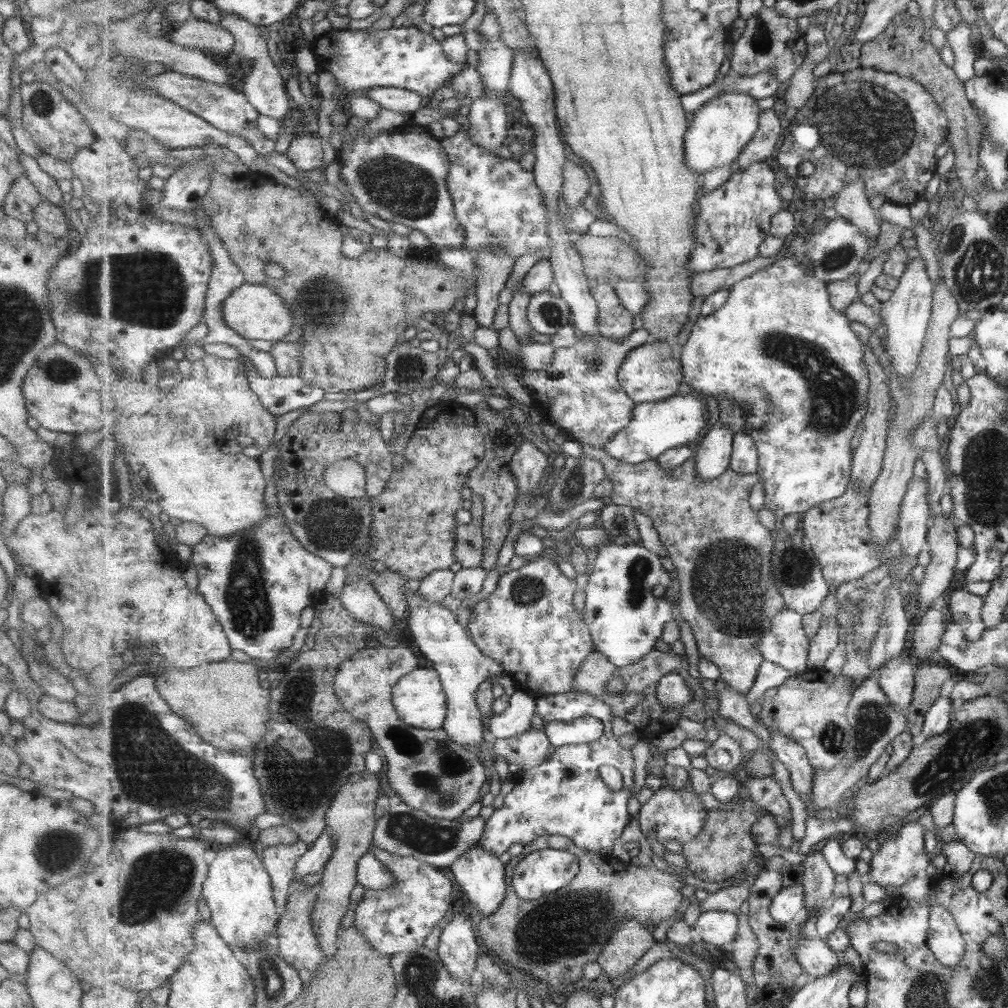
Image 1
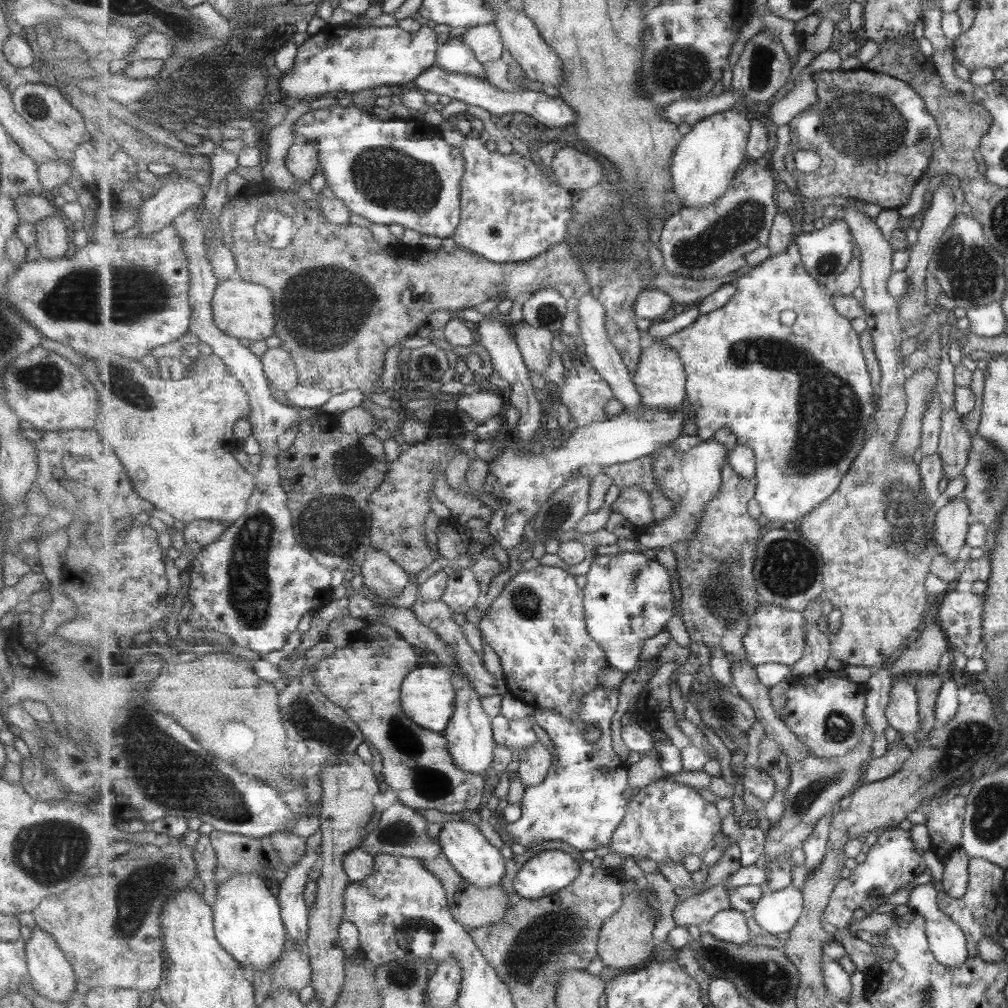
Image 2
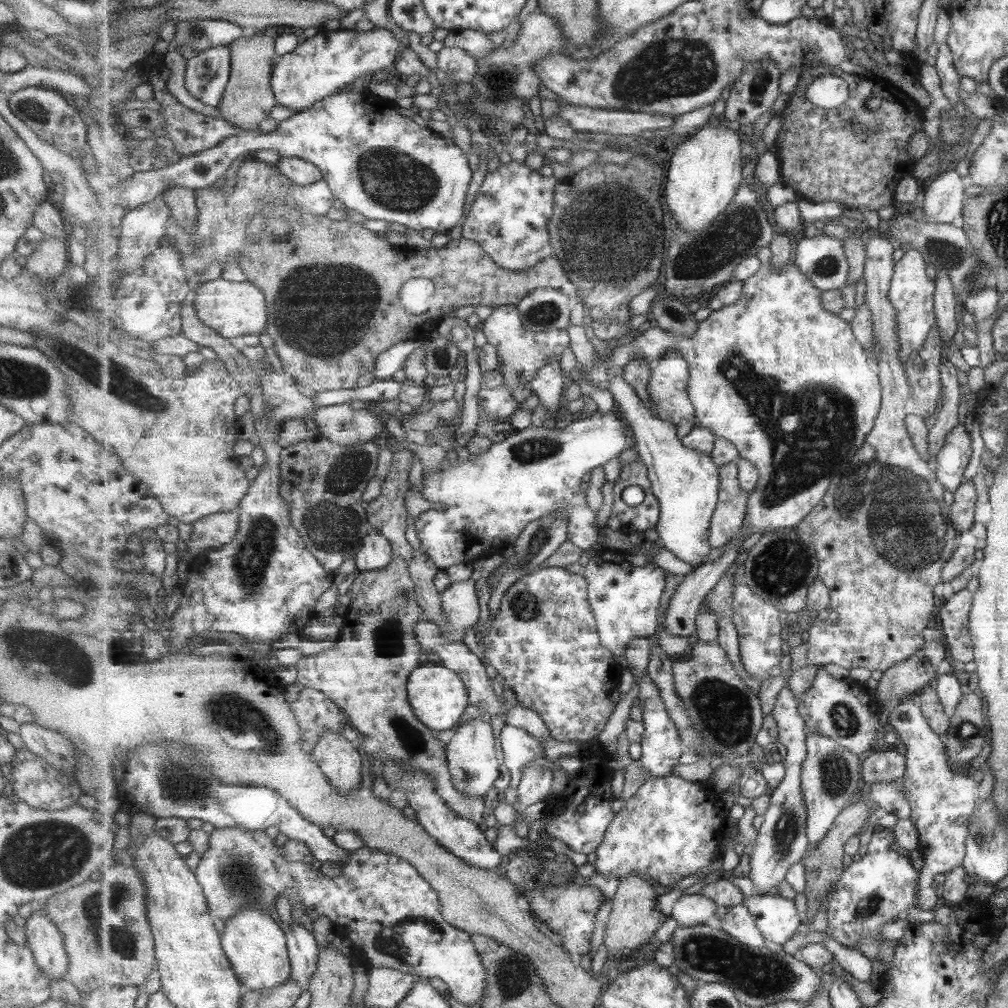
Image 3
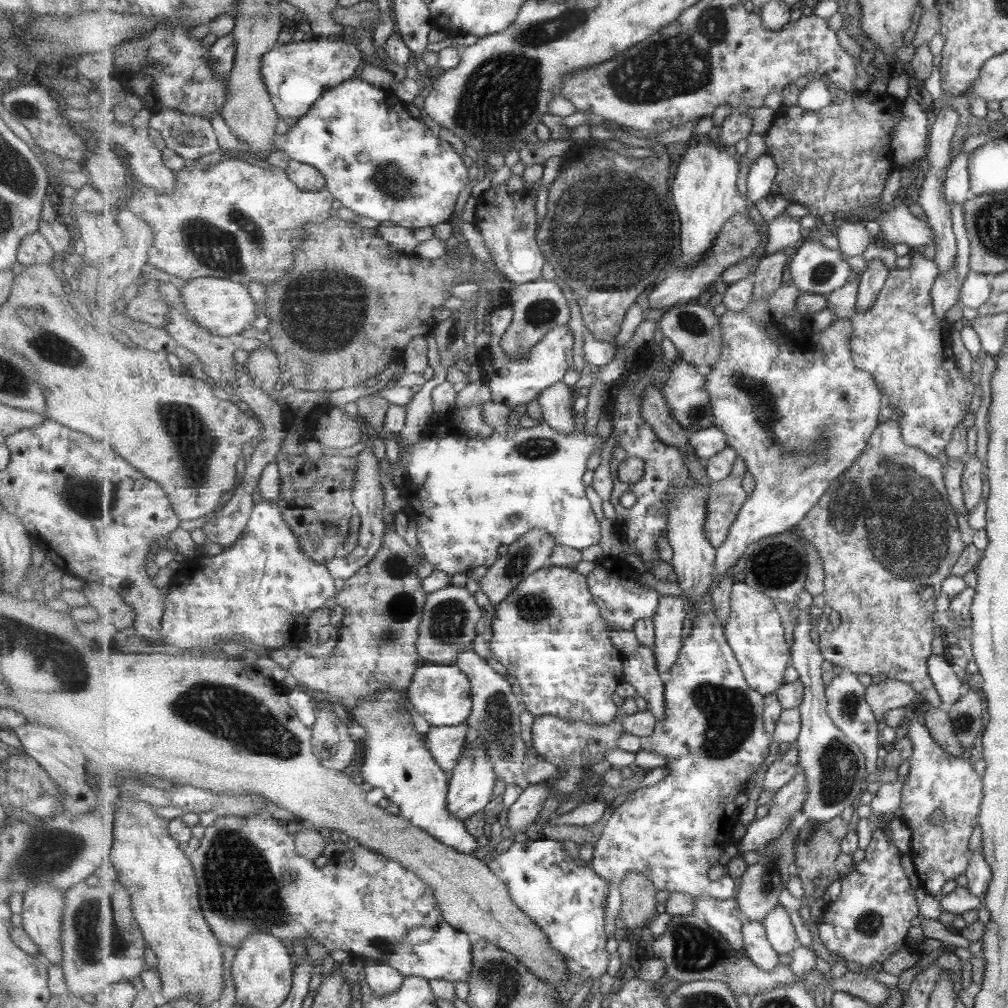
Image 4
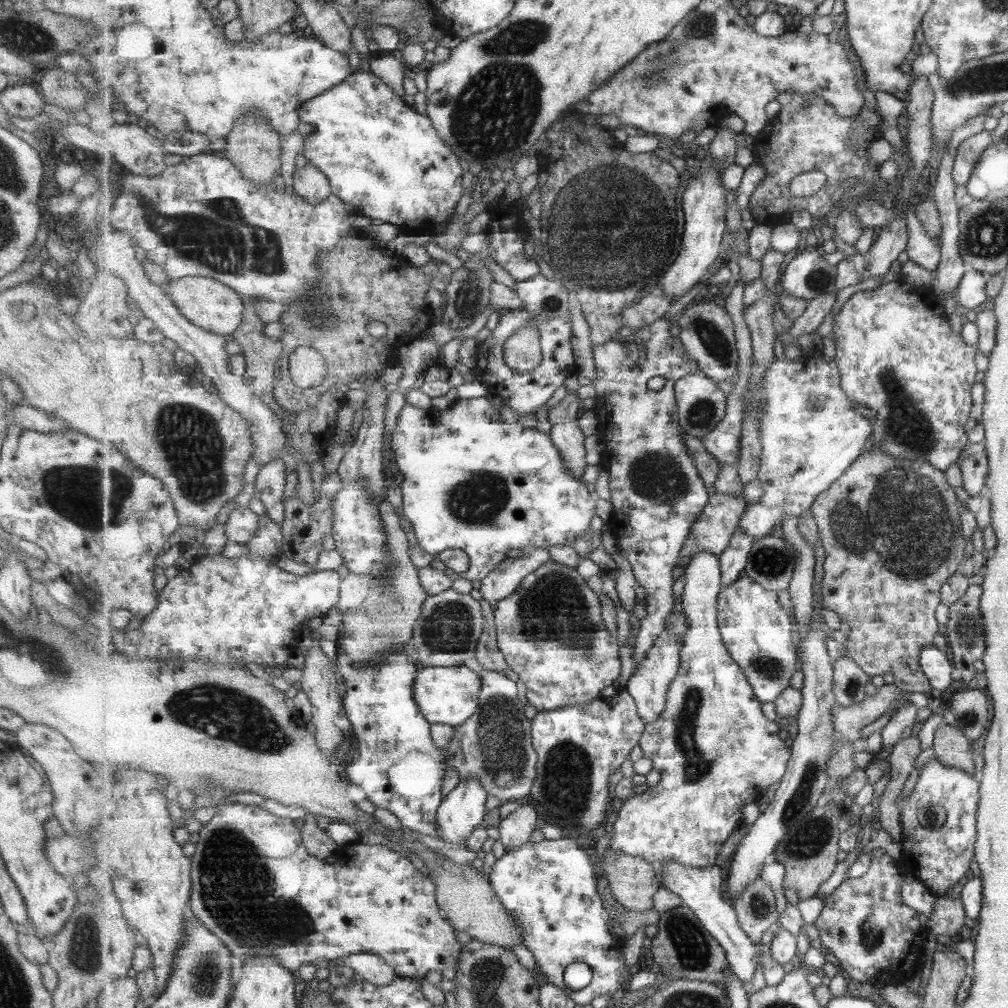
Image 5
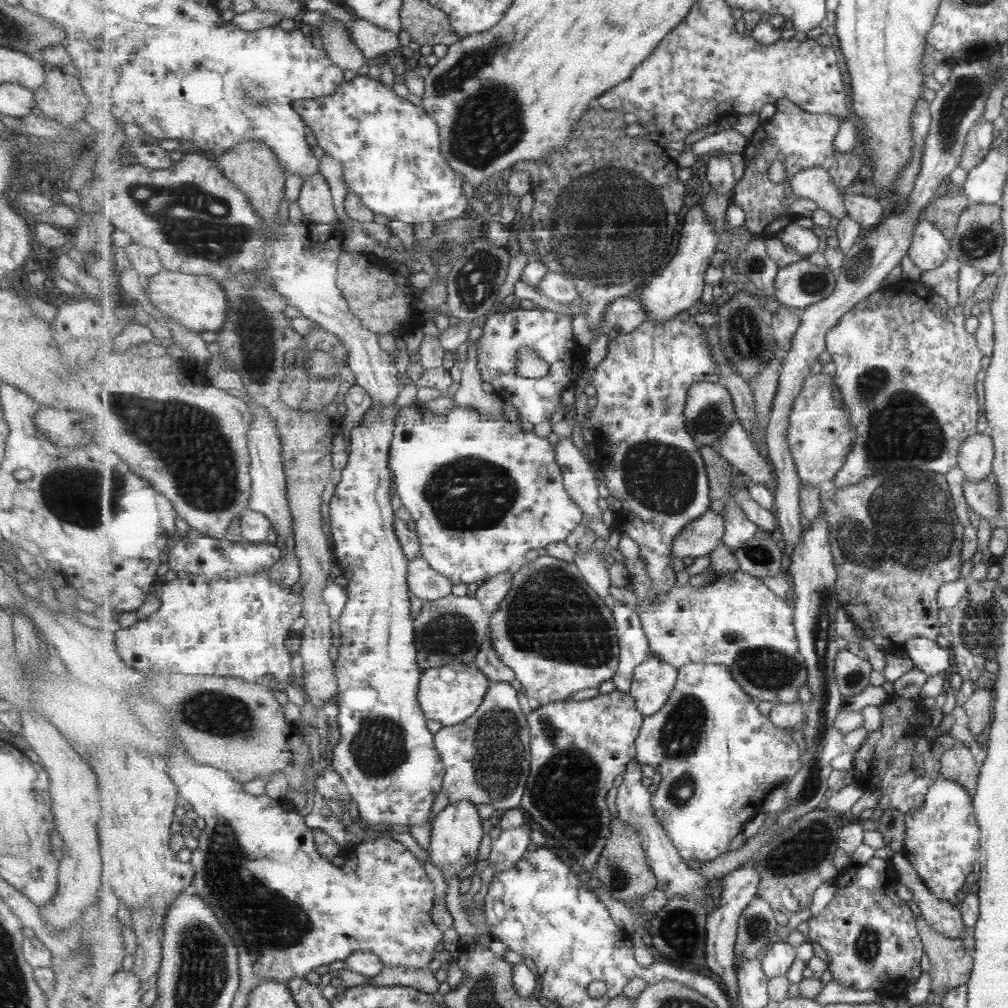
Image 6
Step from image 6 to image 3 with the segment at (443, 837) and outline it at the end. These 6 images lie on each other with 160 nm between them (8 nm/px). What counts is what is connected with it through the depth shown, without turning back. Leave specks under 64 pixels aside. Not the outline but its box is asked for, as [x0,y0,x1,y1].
[448,718,502,796]

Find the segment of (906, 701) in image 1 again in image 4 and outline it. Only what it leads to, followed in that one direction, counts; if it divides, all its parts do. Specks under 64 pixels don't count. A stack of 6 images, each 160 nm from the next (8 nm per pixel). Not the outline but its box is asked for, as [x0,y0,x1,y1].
[900,716,982,896]

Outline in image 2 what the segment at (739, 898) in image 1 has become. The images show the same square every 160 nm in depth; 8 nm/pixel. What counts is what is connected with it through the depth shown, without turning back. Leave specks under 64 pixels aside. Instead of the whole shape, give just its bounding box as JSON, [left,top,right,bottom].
[673,884,732,928]

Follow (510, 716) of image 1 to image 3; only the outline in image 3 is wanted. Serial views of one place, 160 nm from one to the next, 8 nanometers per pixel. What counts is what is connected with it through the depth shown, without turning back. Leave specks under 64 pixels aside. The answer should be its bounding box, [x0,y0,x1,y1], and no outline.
[500,724,543,784]

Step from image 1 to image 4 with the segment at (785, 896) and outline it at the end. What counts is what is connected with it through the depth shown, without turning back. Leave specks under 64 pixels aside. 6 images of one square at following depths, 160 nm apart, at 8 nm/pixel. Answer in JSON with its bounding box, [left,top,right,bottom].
[763,905,800,956]

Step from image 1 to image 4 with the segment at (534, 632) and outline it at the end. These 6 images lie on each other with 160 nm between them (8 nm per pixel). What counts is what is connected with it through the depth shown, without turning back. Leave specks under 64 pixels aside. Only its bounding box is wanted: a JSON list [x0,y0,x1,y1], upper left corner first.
[491,566,625,724]

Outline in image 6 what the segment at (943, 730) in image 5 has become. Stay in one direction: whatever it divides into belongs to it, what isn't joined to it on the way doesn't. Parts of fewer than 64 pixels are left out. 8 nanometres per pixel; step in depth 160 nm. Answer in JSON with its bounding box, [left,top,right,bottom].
[939,743,977,794]

